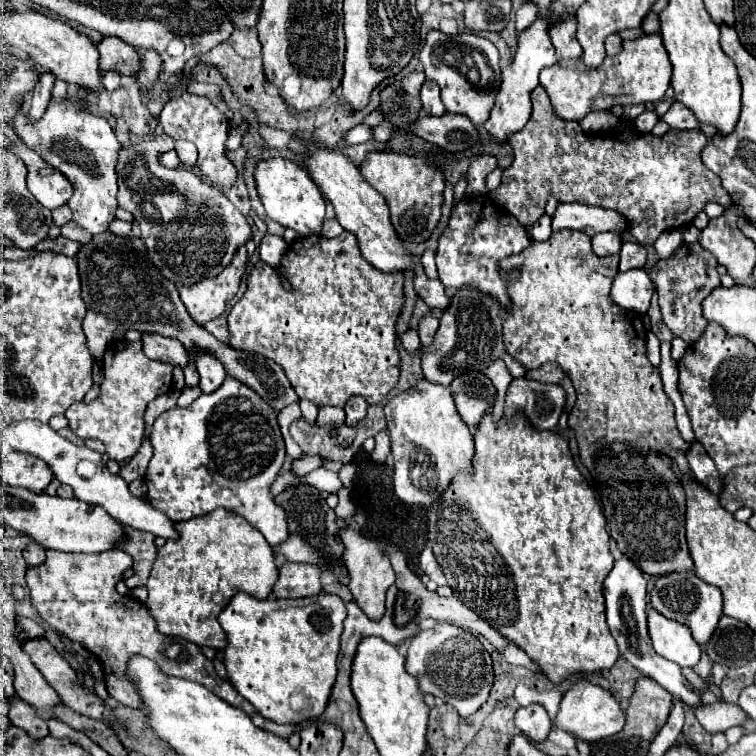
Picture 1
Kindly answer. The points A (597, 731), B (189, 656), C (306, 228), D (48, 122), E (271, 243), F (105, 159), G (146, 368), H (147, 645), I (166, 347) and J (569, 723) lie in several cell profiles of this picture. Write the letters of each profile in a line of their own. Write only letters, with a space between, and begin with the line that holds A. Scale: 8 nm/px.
A J
B H
C
D F
E
G
I

